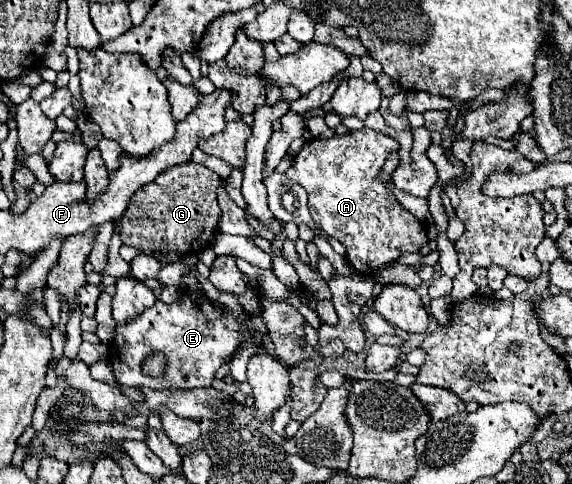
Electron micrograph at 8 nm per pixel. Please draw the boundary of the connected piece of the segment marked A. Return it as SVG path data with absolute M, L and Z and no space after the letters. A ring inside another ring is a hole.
M363 128L347 136L335 134L327 140L307 140L287 170L287 176L307 190L315 226L345 246L345 258L363 276L395 262L407 252L419 252L429 242L425 226L397 202L385 184L379 184L379 170L387 154L397 150L397 140Z

